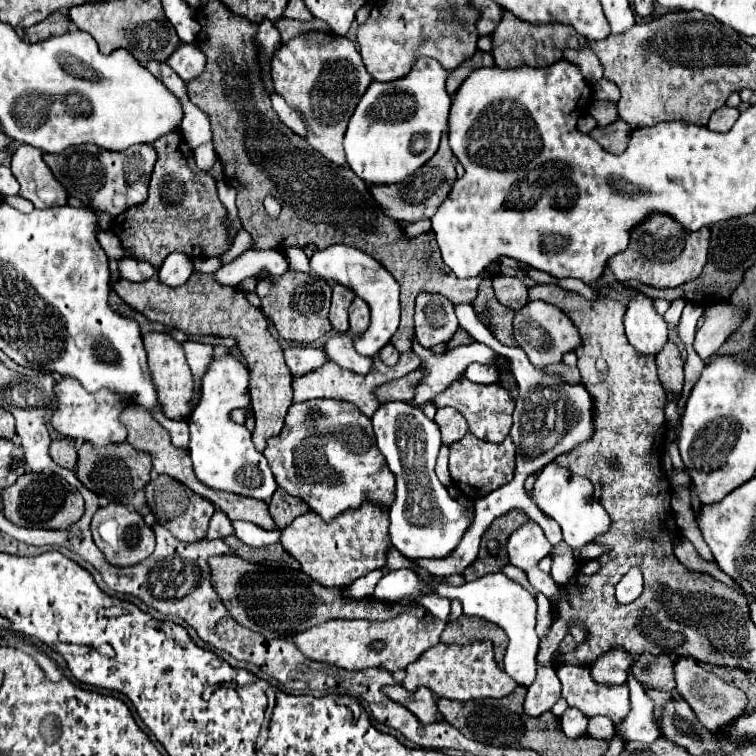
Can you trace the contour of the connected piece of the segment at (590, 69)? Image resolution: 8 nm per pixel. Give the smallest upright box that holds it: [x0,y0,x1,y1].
[565,49,603,83]

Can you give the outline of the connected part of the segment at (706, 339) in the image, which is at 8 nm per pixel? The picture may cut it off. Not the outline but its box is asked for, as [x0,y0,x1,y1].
[693,303,739,361]

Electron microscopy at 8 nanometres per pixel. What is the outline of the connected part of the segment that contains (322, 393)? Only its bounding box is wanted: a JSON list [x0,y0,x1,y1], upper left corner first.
[293,353,419,417]

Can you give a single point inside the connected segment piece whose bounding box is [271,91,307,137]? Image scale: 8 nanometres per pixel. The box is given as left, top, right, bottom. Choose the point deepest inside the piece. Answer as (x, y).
(290, 117)

